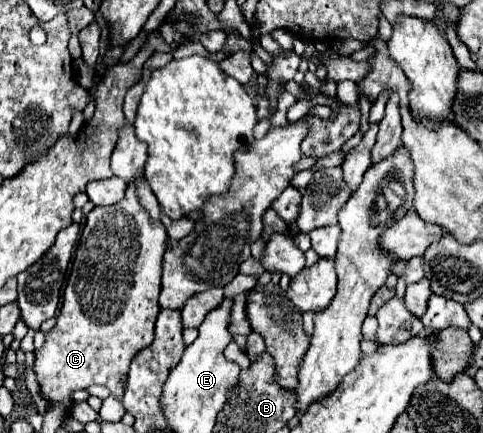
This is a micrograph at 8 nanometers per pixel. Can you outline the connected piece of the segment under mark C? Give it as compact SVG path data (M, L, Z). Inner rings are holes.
M143 179L141 181L135 181L135 185L129 185L127 191L125 191L125 197L115 203L115 205L109 205L109 207L93 207L93 211L87 215L87 223L85 223L85 229L81 231L81 239L79 239L79 247L75 251L75 259L73 259L73 267L71 267L71 275L69 275L69 281L67 281L67 287L65 287L65 295L63 295L63 307L61 307L61 313L57 317L57 323L55 327L45 335L45 343L43 343L43 349L35 351L35 365L33 365L33 371L37 375L37 383L39 383L39 391L43 395L43 399L49 403L49 405L59 405L59 407L65 407L65 411L69 411L67 407L73 405L73 393L77 389L89 389L91 385L105 385L113 397L121 399L123 397L123 383L127 379L127 373L129 373L129 363L133 361L133 357L149 347L153 343L153 337L155 337L155 319L157 319L157 313L159 313L159 303L157 303L157 295L159 295L159 289L161 289L161 259L163 259L163 253L165 253L165 245L167 245L167 231L159 219L159 203L155 201L155 195L151 193L147 181Z

